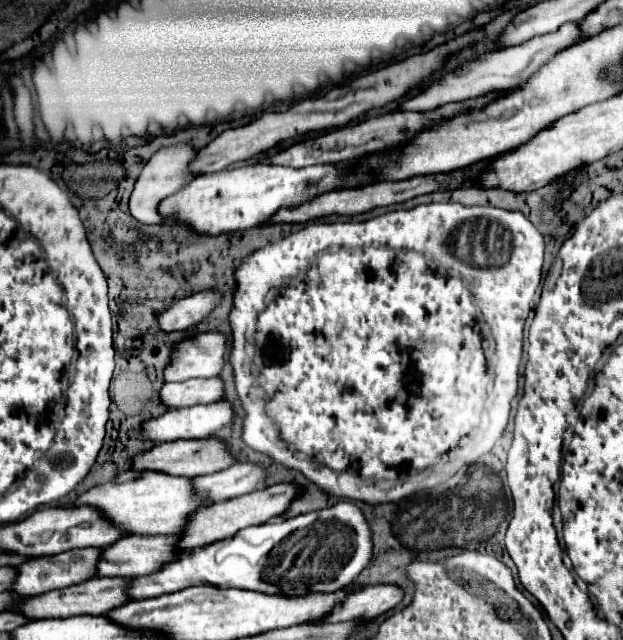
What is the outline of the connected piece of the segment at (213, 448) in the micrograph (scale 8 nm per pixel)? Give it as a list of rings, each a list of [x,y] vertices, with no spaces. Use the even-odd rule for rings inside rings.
[[[207,438],[207,440],[175,440],[175,442],[163,442],[147,452],[141,452],[133,458],[131,470],[153,470],[153,472],[165,472],[171,476],[199,476],[199,474],[211,474],[223,468],[229,468],[231,464],[231,454],[227,452],[227,446],[223,446],[221,440]]]

